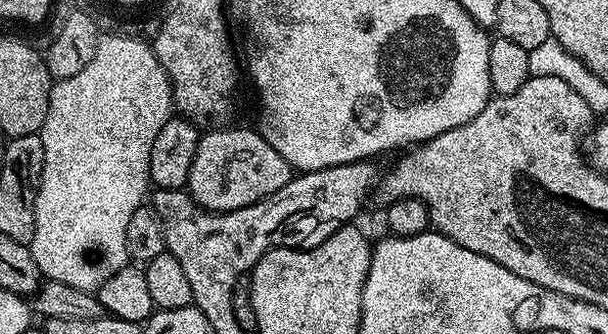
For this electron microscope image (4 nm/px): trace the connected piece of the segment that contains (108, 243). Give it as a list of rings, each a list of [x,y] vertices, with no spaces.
[[[120,32],[106,33],[104,36],[98,37],[95,56],[91,56],[91,60],[87,60],[87,65],[81,71],[75,72],[75,76],[67,76],[54,81],[47,104],[47,120],[43,120],[43,128],[40,132],[43,152],[39,156],[39,181],[37,195],[33,201],[35,204],[35,236],[28,245],[29,251],[35,256],[35,264],[39,264],[42,275],[48,281],[71,284],[71,288],[96,292],[104,282],[111,280],[111,276],[115,276],[115,272],[130,265],[131,259],[127,248],[127,223],[131,220],[135,208],[139,208],[150,193],[151,147],[155,145],[155,136],[159,136],[163,124],[167,124],[167,120],[174,117],[174,114],[173,89],[169,83],[167,72],[163,68],[163,64],[159,64],[152,45],[137,36],[130,37],[128,34]]]

